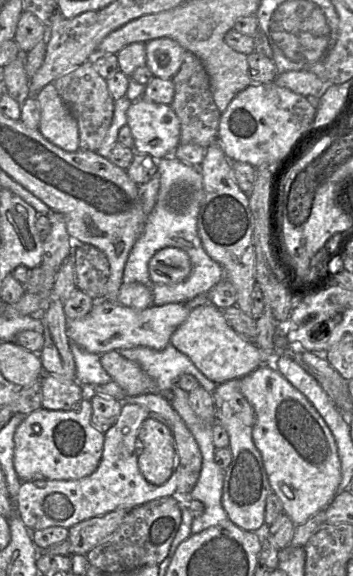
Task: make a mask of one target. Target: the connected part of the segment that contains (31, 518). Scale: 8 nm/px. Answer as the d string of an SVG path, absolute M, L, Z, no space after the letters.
M123 403L114 425L104 433L102 458L97 469L78 480L36 480L22 482L16 498L16 512L31 531L74 525L117 510L132 510L150 501L176 495L177 486L150 484L138 467L141 424L151 412L139 404Z

